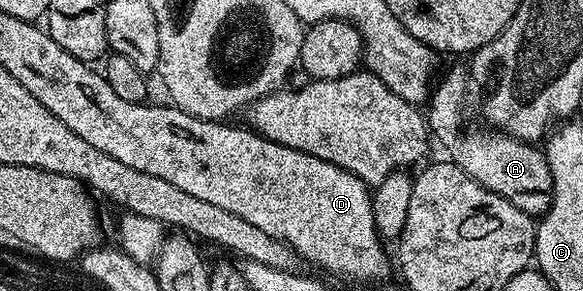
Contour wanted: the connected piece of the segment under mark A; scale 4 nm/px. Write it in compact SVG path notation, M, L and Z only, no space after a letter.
M456 65L442 77L435 82L426 102L426 120L431 136L435 140L437 137L448 148L450 160L460 165L466 175L482 183L482 187L502 195L502 199L518 207L518 211L542 215L552 202L552 176L543 148L488 127L479 129L476 125L466 126L464 133L460 129L452 133L452 125L460 125L464 121L464 81L466 85L470 73L465 66L463 69Z

